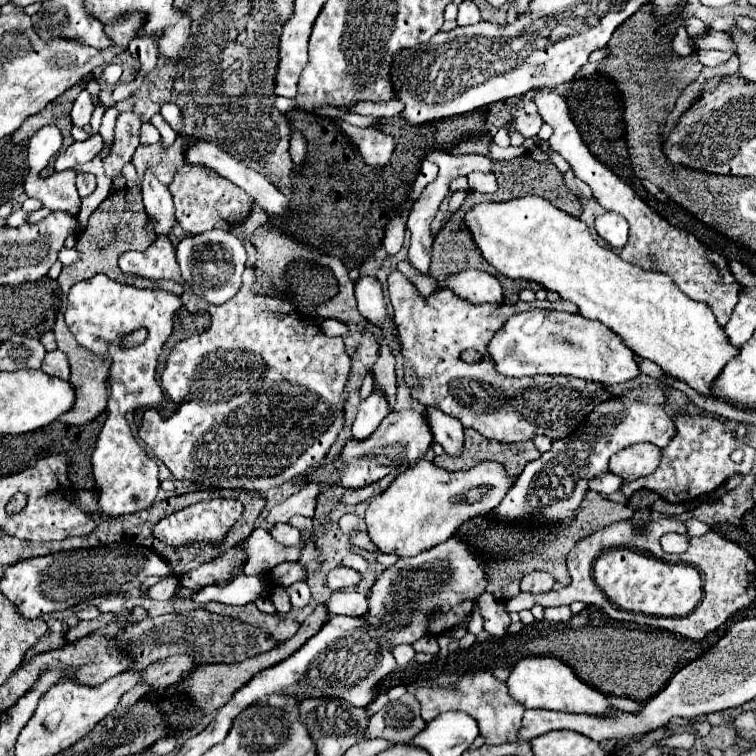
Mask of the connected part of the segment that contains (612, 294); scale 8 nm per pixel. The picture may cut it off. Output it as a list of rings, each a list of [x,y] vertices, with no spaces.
[[[520,197],[508,203],[480,203],[466,213],[464,221],[472,231],[484,259],[498,273],[510,279],[536,281],[548,291],[560,293],[562,299],[578,305],[582,317],[604,323],[608,329],[618,333],[640,357],[654,361],[666,375],[690,385],[702,397],[714,395],[712,381],[722,373],[724,365],[740,353],[740,349],[728,341],[722,325],[718,325],[716,315],[708,305],[694,301],[676,289],[668,275],[660,271],[644,271],[638,265],[622,261],[614,251],[600,247],[584,221],[568,215],[566,211],[560,211],[546,199]]]

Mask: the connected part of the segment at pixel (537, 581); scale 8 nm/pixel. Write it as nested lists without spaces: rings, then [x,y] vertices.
[[[534,571],[528,573],[522,581],[520,581],[520,591],[528,591],[528,593],[546,593],[554,587],[556,579],[550,573],[544,571]]]

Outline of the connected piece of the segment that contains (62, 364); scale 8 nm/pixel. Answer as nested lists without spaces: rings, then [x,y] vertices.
[[[52,351],[52,353],[46,353],[44,361],[42,361],[42,367],[40,367],[44,373],[48,373],[50,377],[58,377],[62,381],[68,381],[70,377],[70,365],[68,365],[68,359],[64,357],[62,351]]]

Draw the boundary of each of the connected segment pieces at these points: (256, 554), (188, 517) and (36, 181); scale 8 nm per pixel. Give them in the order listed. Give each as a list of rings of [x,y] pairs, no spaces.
[[[261,527],[254,529],[254,533],[244,541],[244,549],[248,551],[248,563],[244,567],[244,573],[268,573],[274,565],[282,561],[298,561],[302,555],[302,549],[306,547],[306,541],[310,537],[310,531],[300,531],[300,545],[286,547],[278,543],[272,535]]]
[[[210,499],[210,501],[202,501],[196,503],[188,509],[182,509],[178,513],[172,513],[168,517],[164,517],[162,521],[158,521],[158,525],[154,527],[152,535],[172,547],[184,547],[190,545],[194,541],[200,543],[208,543],[212,547],[220,547],[220,543],[224,541],[226,533],[230,531],[230,527],[240,519],[244,507],[240,501],[236,499]]]
[[[54,171],[46,179],[28,173],[24,189],[28,197],[42,201],[42,205],[50,211],[78,213],[78,191],[74,179],[74,171]]]

